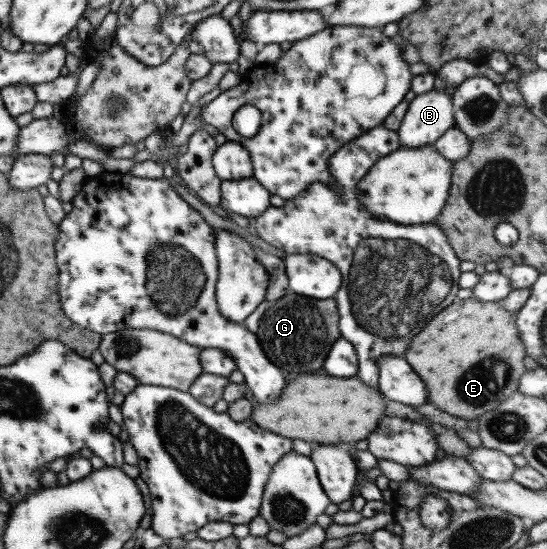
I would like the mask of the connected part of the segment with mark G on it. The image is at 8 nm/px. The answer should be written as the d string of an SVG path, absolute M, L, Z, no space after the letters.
M291 292L289 295L283 295L272 302L273 305L269 309L265 309L263 317L259 319L257 331L254 333L263 355L266 355L275 367L279 367L285 373L295 373L297 375L297 373L313 373L313 371L321 369L321 363L323 363L329 347L340 338L337 330L338 315L335 300L333 298L305 299L304 296Z

